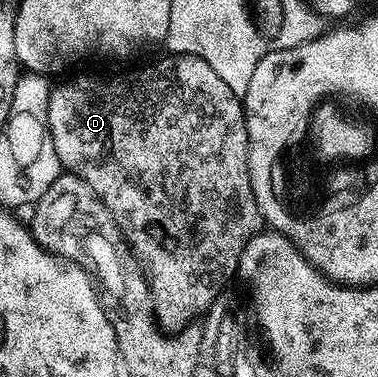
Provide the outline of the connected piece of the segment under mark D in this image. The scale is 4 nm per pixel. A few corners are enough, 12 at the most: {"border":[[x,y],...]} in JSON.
{"border":[[202,58],[55,84],[99,191],[181,331],[263,228],[246,111]]}

